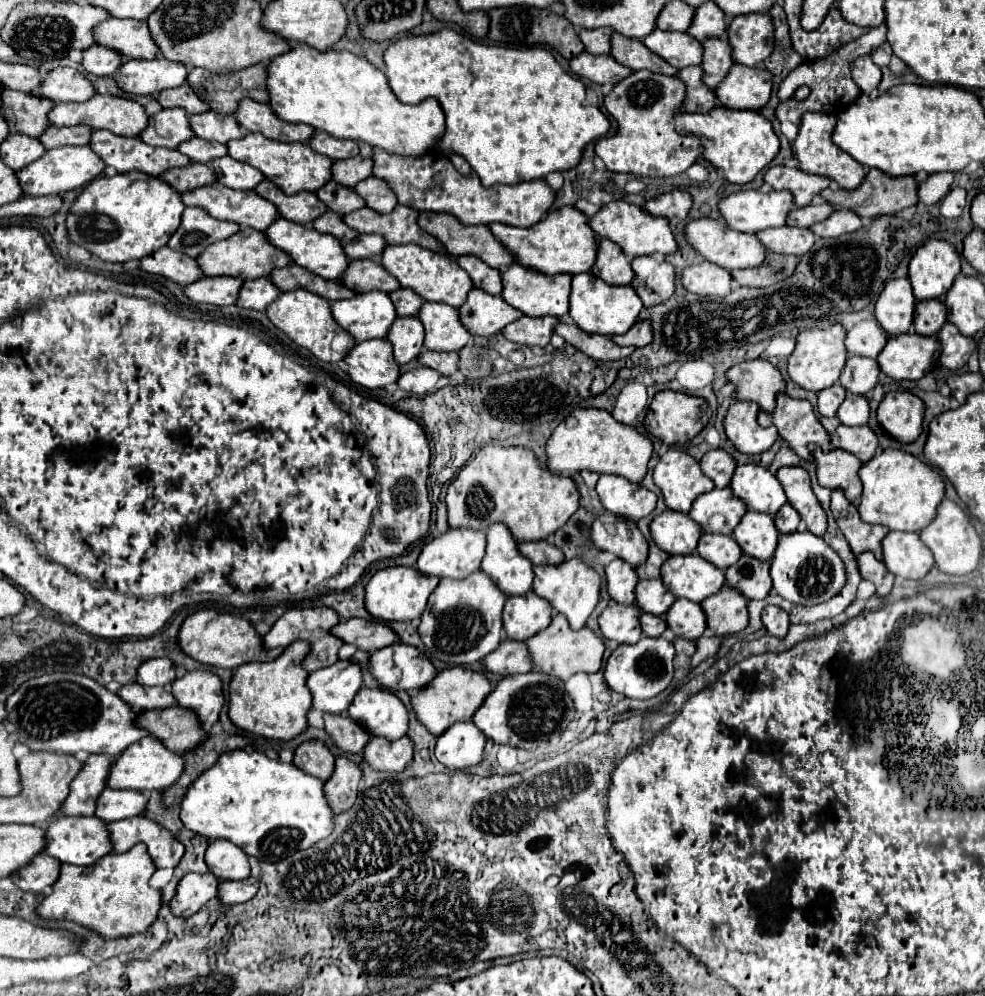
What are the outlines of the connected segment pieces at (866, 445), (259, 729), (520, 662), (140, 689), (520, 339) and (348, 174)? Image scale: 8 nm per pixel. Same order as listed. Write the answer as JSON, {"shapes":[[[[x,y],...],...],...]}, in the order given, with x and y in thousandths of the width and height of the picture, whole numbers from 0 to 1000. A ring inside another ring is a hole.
{"shapes":[[[[854,426],[844,438],[844,448],[866,454],[874,464],[882,464],[890,454],[890,438],[882,428]]],[[[304,643],[289,651],[279,665],[251,665],[241,671],[232,689],[232,721],[235,725],[255,737],[295,743],[312,731],[312,715],[316,711],[316,695],[312,691],[314,675],[308,671],[308,663],[314,657],[314,645]]],[[[513,641],[511,647],[507,647],[507,651],[498,655],[498,659],[494,659],[494,663],[490,665],[494,673],[505,675],[509,679],[537,675],[541,671],[535,647],[527,643],[517,643],[517,641]]],[[[135,685],[135,687],[123,689],[123,693],[119,697],[125,703],[129,703],[129,707],[133,707],[137,711],[137,715],[172,711],[172,709],[180,707],[174,691],[170,691],[170,689],[143,689],[143,687]]],[[[531,317],[529,321],[523,321],[519,325],[515,325],[515,329],[509,331],[509,335],[525,345],[531,347],[549,347],[553,349],[559,341],[561,329],[568,321],[559,319],[559,317],[549,317],[549,319],[537,319]]],[[[369,157],[352,159],[352,161],[340,161],[336,167],[336,179],[342,185],[348,185],[352,189],[358,189],[362,183],[377,177],[377,161]]]]}

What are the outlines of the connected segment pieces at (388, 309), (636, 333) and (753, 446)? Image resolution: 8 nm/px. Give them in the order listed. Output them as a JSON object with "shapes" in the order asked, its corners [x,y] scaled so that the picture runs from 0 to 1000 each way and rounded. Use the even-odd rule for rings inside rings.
{"shapes":[[[[383,291],[360,295],[354,301],[340,301],[336,305],[336,315],[338,321],[362,343],[391,339],[397,321],[403,319],[397,299]]],[[[657,321],[655,323],[647,323],[635,335],[622,337],[622,343],[628,345],[628,347],[645,347],[645,349],[657,347],[661,343],[661,327],[659,327]]],[[[744,404],[736,418],[738,440],[754,456],[773,456],[789,442],[789,430],[771,428],[769,414],[769,404]]]]}

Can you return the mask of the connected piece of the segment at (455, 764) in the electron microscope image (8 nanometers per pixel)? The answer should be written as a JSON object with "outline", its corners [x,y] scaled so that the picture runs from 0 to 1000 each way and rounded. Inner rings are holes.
{"outline":[[[468,723],[456,729],[446,739],[442,759],[458,773],[474,773],[478,769],[488,767],[492,745],[492,737],[486,735],[486,731],[478,723]]]}

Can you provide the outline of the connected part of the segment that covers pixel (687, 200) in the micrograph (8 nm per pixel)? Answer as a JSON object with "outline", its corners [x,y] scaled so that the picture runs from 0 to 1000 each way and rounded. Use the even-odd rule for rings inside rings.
{"outline":[[[683,191],[677,195],[671,195],[663,201],[659,201],[653,207],[655,213],[659,213],[661,217],[673,217],[679,221],[681,227],[693,223],[702,211],[702,197],[697,193],[691,191]]]}

